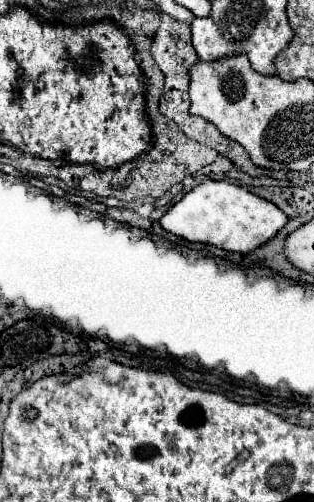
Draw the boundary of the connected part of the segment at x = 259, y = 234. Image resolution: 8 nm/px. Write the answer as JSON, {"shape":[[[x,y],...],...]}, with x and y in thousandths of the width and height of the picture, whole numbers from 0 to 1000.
{"shape":[[[672,357],[602,380],[506,436],[513,452],[564,472],[755,504],[799,504],[825,488],[850,484],[882,460],[908,452],[914,440],[914,428],[863,400],[793,384],[774,373]]]}

